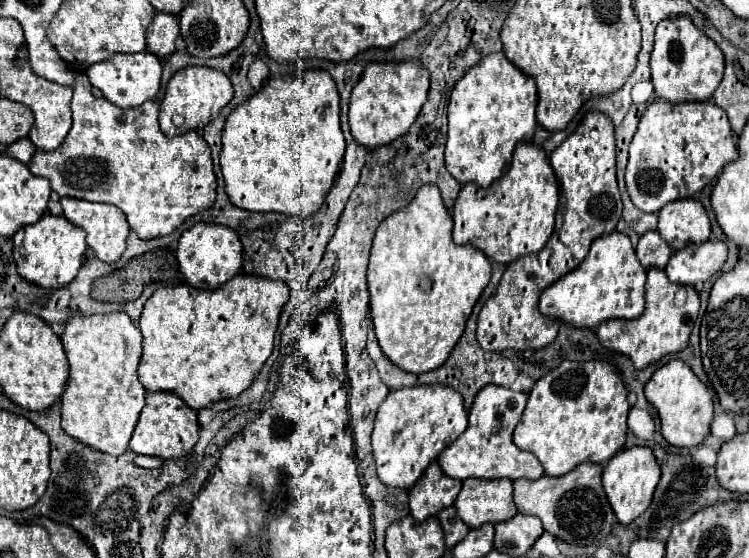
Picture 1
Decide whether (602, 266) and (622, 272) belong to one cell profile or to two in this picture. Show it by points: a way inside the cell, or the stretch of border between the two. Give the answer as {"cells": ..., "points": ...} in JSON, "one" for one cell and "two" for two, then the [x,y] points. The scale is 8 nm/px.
{"cells":"one","points":[[616,268]]}

